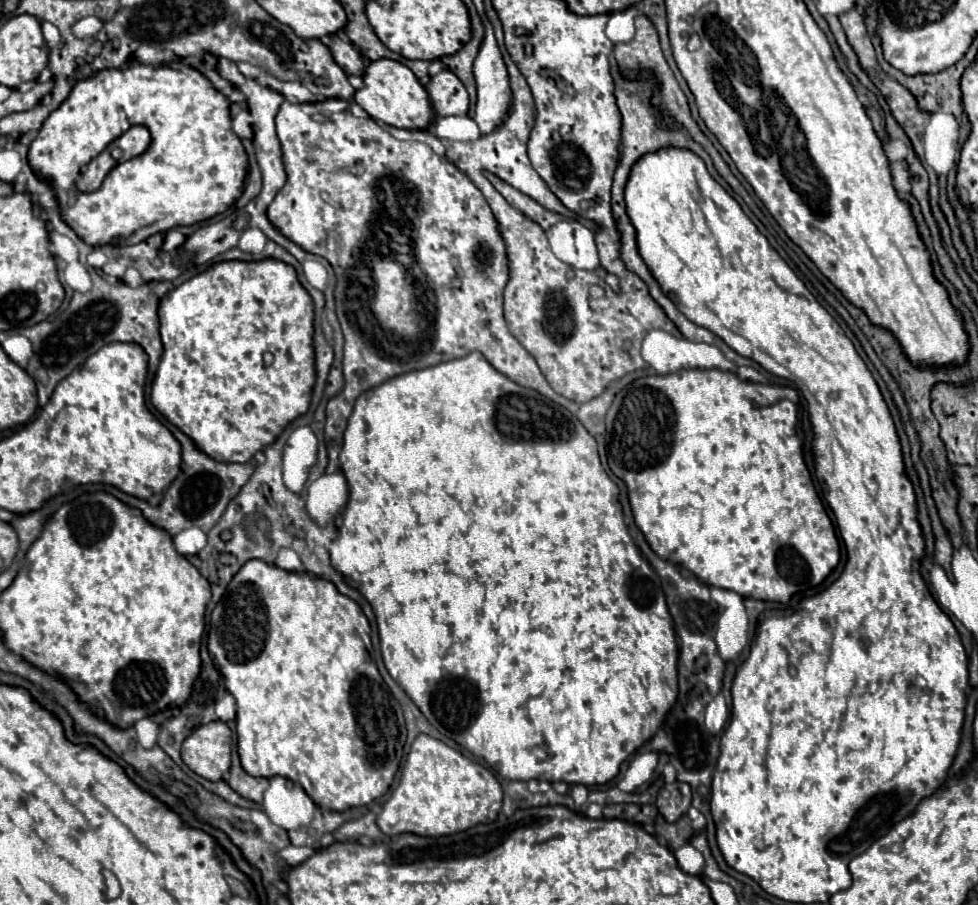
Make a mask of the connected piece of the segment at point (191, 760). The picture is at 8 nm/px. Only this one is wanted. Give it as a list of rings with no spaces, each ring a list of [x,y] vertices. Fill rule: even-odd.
[[[224,721],[200,725],[182,743],[182,761],[200,777],[220,781],[230,769],[232,731]]]

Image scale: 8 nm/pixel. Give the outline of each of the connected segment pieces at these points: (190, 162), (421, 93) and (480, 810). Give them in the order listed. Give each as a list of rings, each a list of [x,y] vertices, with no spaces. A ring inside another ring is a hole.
[[[128,65],[120,69],[102,69],[90,79],[82,79],[68,99],[42,123],[42,129],[30,145],[28,163],[40,179],[48,179],[54,187],[62,219],[66,219],[76,235],[92,247],[134,245],[172,227],[212,219],[236,203],[242,195],[248,173],[248,155],[232,131],[230,101],[218,93],[200,71],[188,65],[178,69],[166,65]],[[134,125],[150,129],[152,143],[148,151],[134,161],[114,167],[98,191],[80,193],[76,189],[78,169],[90,163],[100,151]]]
[[[378,59],[368,65],[362,79],[366,87],[356,91],[354,99],[372,119],[382,121],[390,127],[426,131],[430,115],[434,115],[434,109],[430,107],[430,95],[426,95],[426,87],[416,79],[416,75],[406,65],[392,59]]]
[[[418,735],[406,757],[400,785],[382,807],[376,823],[390,837],[398,833],[442,837],[466,831],[478,823],[492,823],[500,807],[502,787],[486,767],[430,735]]]

